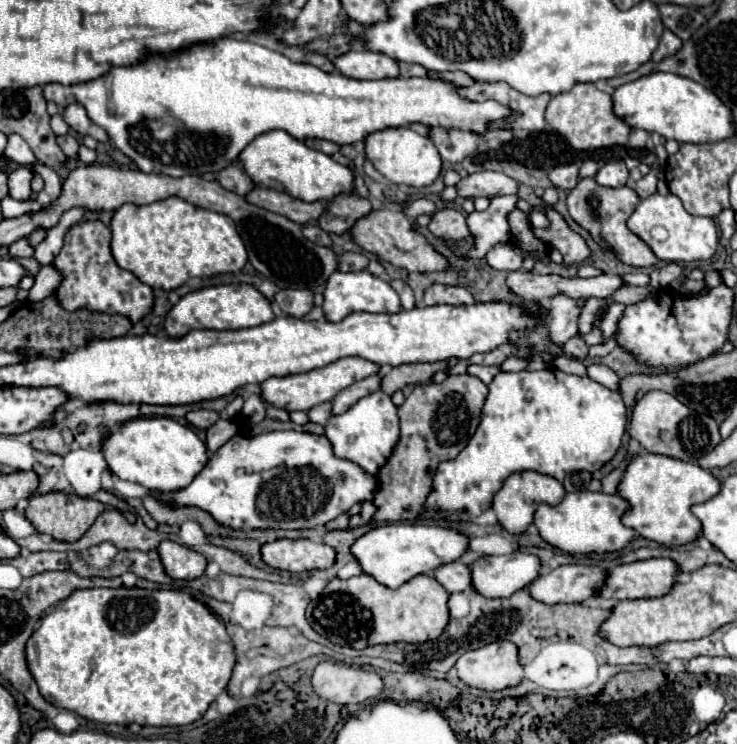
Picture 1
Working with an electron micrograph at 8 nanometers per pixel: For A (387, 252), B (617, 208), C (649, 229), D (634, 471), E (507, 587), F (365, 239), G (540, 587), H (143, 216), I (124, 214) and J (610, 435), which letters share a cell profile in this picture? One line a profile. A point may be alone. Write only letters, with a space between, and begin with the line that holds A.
A F
B
C
D
E
G
H I
J

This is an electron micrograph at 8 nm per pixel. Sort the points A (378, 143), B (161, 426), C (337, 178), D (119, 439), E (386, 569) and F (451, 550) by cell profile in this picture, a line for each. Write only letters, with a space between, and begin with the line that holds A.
A
B D
C
E F

